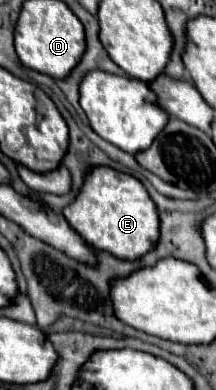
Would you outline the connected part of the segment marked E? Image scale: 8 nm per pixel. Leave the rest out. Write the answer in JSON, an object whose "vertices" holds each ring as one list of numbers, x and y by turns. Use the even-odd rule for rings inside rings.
{"vertices":[[94,167,86,175,80,195,62,213,90,245,118,259,140,259,158,243,158,209,146,187,134,175,110,167]]}

